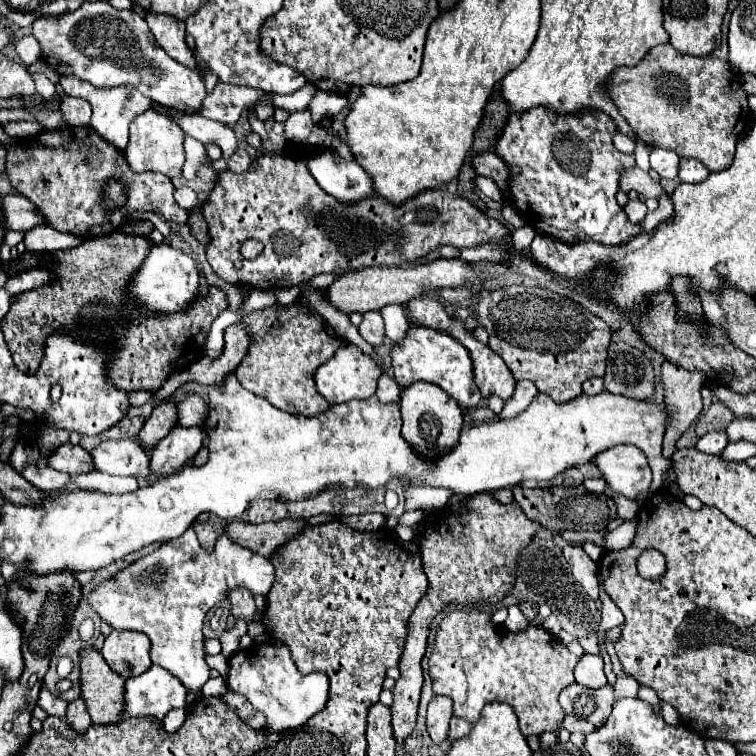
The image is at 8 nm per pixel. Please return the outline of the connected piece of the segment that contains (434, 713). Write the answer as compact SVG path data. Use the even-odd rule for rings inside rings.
M436 695L428 705L428 733L434 743L442 743L448 737L450 717L452 717L450 699Z

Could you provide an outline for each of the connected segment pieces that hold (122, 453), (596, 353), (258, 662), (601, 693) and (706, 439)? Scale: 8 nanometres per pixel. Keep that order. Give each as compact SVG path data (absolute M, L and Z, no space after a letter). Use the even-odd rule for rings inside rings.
M138 439L104 441L90 453L94 455L94 465L102 473L136 477L138 481L144 481L152 475L150 449L142 447Z
M506 287L498 291L480 291L480 297L474 295L474 317L488 329L490 333L490 349L494 349L514 379L532 381L540 393L552 395L556 403L566 403L582 393L582 383L590 377L604 377L606 351L610 345L610 327L580 303L560 297L546 289L536 287Z
M252 645L248 649L240 649L230 659L230 675L228 687L236 693L244 693L256 711L262 711L268 719L266 729L286 731L304 725L312 715L322 711L328 701L330 681L326 673L316 671L302 675L286 645Z
M578 683L562 689L560 705L564 713L586 719L594 725L602 723L606 715L610 715L610 707L614 705L614 689L612 685L604 685L600 689L588 689Z
M710 431L710 433L706 433L704 437L700 437L698 443L696 443L698 449L702 449L702 451L706 451L706 453L710 453L710 455L722 453L722 451L726 449L726 445L728 445L728 435L726 435L726 431Z

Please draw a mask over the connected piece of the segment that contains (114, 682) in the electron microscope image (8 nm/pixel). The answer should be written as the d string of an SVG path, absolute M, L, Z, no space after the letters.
M82 649L80 667L80 695L86 701L92 721L98 725L122 721L124 679L106 665L106 661L96 649Z

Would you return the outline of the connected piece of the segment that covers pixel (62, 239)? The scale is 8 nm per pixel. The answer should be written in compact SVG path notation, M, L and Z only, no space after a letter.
M34 227L34 231L26 233L24 245L30 251L58 251L58 249L72 249L78 247L84 239L78 235L56 231L54 227Z

